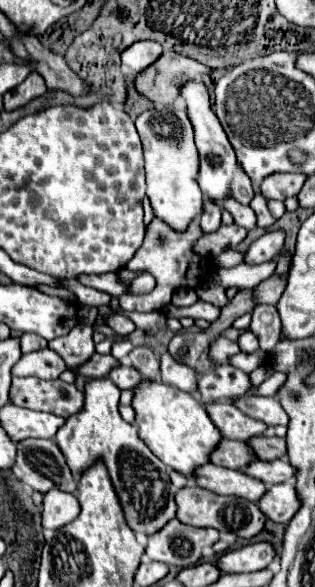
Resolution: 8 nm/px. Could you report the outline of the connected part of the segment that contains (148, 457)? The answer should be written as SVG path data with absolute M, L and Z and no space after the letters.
M110 378L88 382L84 394L84 412L70 416L64 428L60 428L60 432L56 434L58 448L62 450L74 478L80 478L96 462L104 462L128 526L136 536L152 536L162 530L178 510L168 468L138 438L138 430L122 420L118 412L120 390Z

